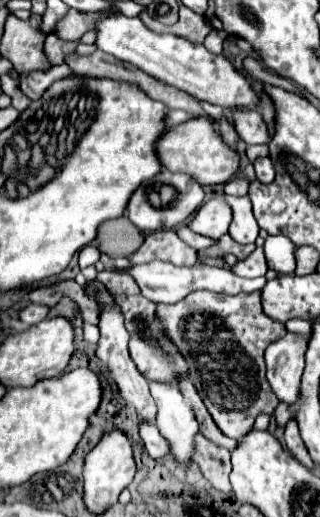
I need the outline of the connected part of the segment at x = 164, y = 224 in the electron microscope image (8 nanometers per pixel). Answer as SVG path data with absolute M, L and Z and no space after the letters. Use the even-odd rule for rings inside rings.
M162 170L158 176L154 176L152 180L144 182L130 198L128 208L126 208L126 216L130 218L130 222L134 226L138 226L142 232L154 232L154 230L170 230L176 228L180 224L186 224L190 220L190 216L202 206L204 200L204 188L202 184L198 184L192 176L182 174L182 172L170 172L170 170ZM164 186L172 186L174 188L174 198L172 200L162 200L160 190Z

